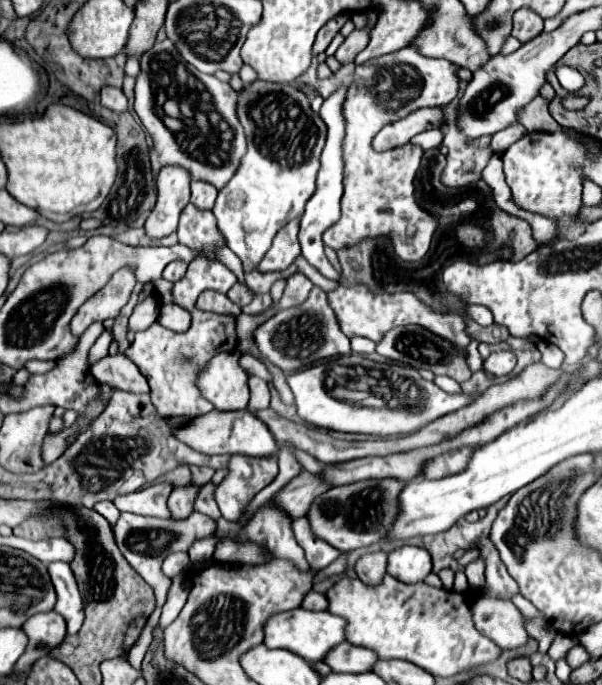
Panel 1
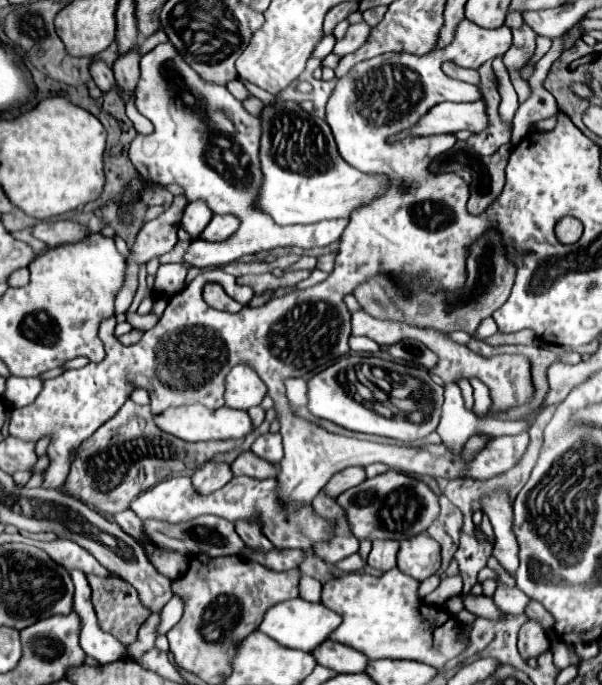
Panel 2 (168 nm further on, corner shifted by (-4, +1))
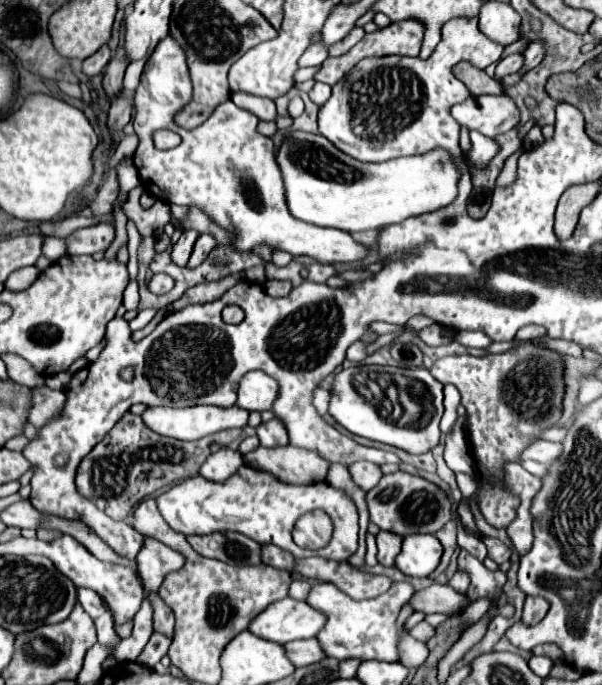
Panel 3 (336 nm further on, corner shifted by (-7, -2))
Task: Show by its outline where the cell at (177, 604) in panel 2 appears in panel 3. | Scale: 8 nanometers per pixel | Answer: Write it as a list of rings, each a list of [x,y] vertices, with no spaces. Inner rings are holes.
[[[152,635],[150,643],[146,643],[146,647],[138,655],[136,663],[144,665],[144,667],[154,667],[166,655],[168,647],[170,647],[170,639],[166,639],[166,635]]]

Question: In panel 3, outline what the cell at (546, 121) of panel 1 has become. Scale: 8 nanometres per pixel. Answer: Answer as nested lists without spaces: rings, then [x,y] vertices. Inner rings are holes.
[[[510,55],[510,57],[504,57],[498,65],[496,65],[496,77],[502,79],[504,73],[516,73],[522,69],[522,63],[524,63],[524,57],[522,55]]]

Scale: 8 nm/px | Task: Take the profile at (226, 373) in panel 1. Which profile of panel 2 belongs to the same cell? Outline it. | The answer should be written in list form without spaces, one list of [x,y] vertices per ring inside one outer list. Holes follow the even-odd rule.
[[[237,364],[225,378],[225,406],[249,410],[251,406],[259,406],[267,388],[255,370],[249,366]]]

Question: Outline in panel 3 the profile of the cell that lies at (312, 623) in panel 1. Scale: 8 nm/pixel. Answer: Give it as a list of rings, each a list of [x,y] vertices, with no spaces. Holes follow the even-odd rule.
[[[282,599],[270,603],[254,621],[250,621],[250,631],[262,639],[274,643],[288,643],[294,639],[310,639],[326,623],[326,617],[320,611],[310,609],[306,601],[296,599]]]

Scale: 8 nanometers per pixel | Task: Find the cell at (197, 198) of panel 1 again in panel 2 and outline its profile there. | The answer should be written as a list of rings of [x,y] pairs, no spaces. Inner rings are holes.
[[[195,200],[195,202],[189,202],[189,206],[185,208],[183,212],[183,220],[181,220],[181,226],[191,234],[191,236],[197,236],[205,230],[205,226],[209,224],[213,212],[211,208],[207,206],[207,202],[203,200]]]

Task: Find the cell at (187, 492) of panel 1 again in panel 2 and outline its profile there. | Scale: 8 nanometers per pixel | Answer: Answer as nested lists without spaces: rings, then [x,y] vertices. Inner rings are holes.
[[[207,462],[193,474],[193,490],[199,494],[211,494],[223,488],[231,480],[231,468],[227,464]]]

